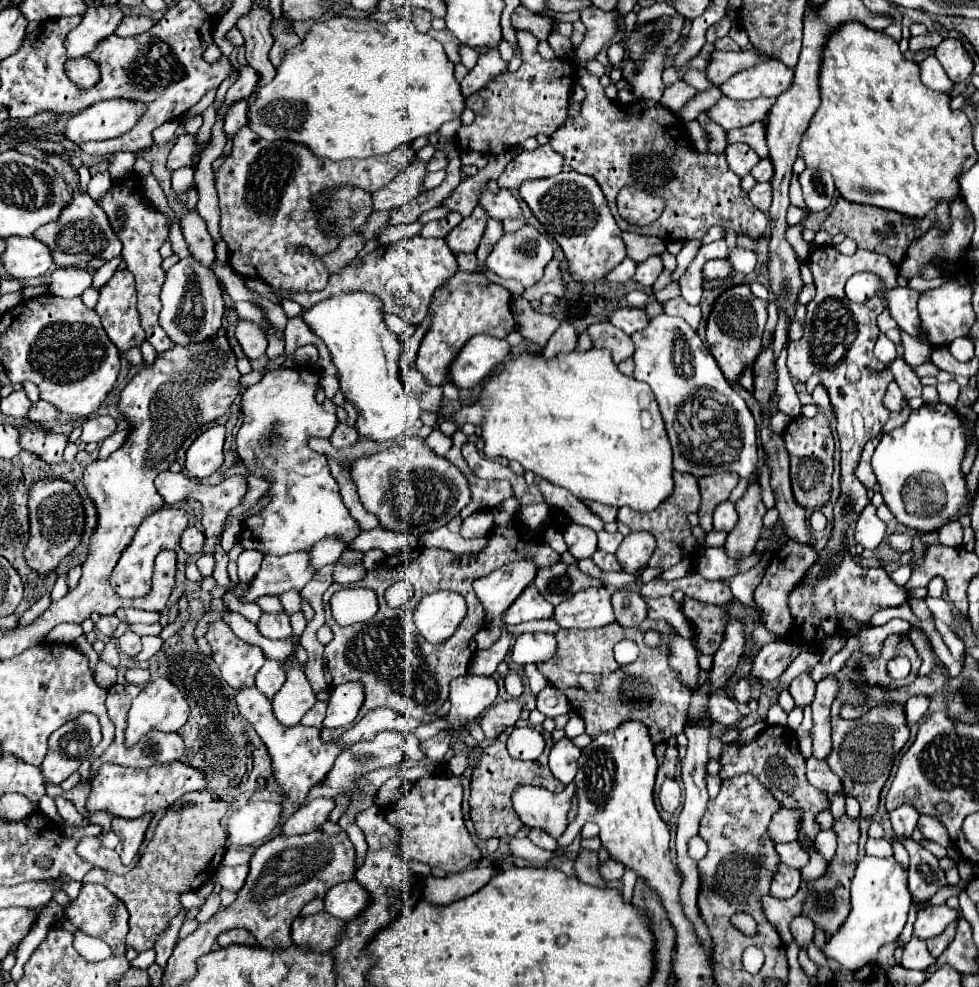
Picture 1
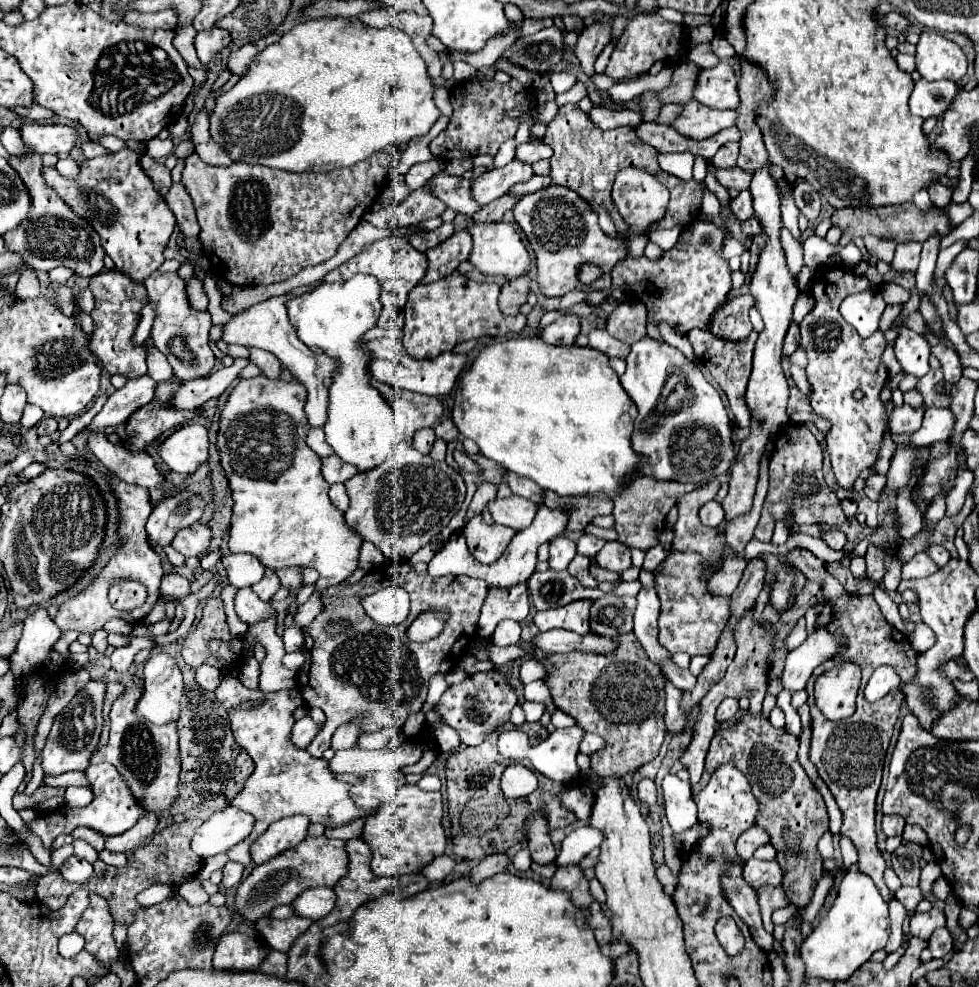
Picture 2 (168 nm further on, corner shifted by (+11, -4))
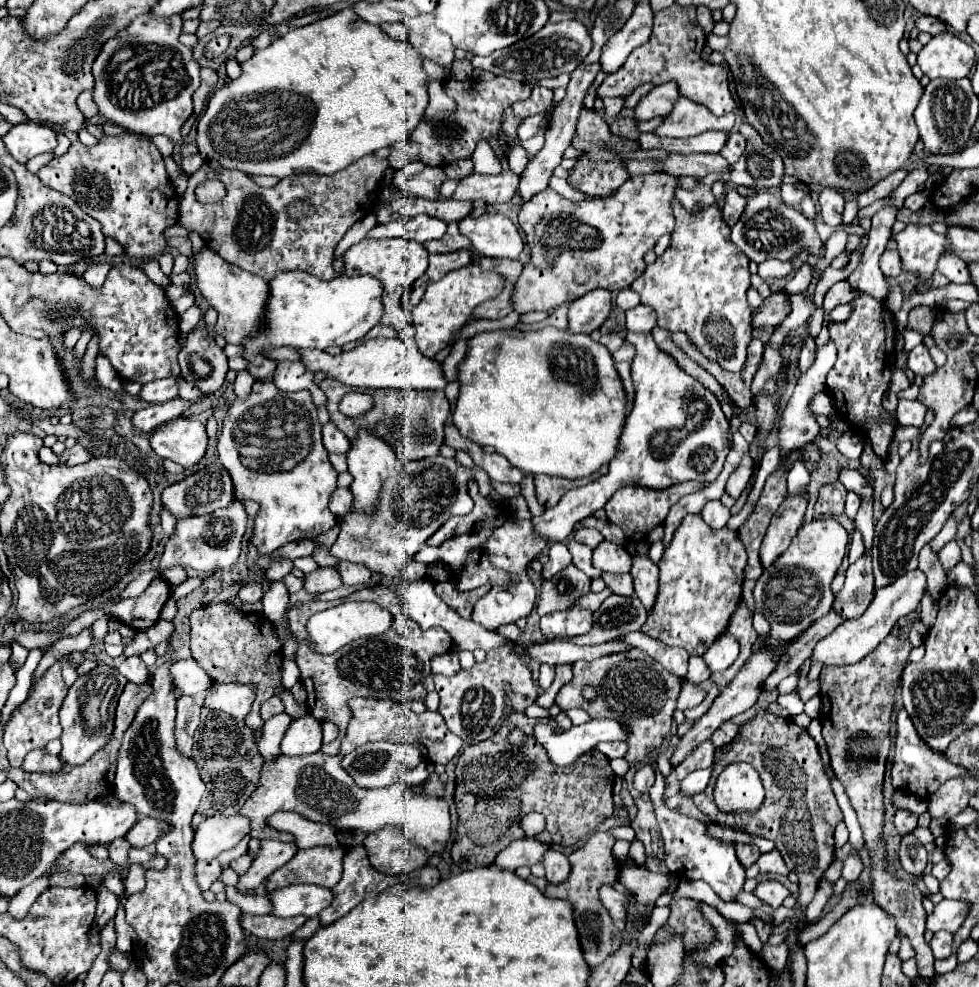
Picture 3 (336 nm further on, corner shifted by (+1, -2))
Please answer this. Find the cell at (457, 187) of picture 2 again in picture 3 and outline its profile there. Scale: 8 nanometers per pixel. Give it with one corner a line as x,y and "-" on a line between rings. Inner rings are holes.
425,168
415,176
403,176
403,170
395,170
395,176
391,180
391,184
399,190
411,192
413,196
421,196
421,198
429,198
429,200
437,200
437,188
441,186
441,182
445,180
445,172
443,168

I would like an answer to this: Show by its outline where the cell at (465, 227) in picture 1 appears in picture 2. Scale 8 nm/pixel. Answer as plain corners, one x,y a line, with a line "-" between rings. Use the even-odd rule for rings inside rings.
461,228
451,238
441,242
439,246
427,250
429,270
421,282
437,282
437,280
449,276
459,266
459,262
469,258
469,254
471,254
469,230

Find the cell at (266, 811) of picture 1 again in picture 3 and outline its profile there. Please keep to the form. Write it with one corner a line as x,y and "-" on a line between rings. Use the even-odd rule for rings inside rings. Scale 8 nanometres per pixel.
241,814
237,816
211,816
197,824
193,838
193,854
197,860
217,858
221,852
231,850
239,840
249,834
249,820

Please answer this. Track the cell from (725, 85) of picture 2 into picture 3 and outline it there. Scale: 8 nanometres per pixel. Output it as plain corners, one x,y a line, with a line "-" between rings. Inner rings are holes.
671,4
665,10
653,14
653,34
647,44
635,48
623,68
615,74
607,76
603,84
597,88
599,96
613,96
613,98
627,98
637,86
641,84
665,84
675,82
679,94
689,98
695,104
709,108
715,116
723,116
735,110
735,100
729,94
727,70
723,66
713,66
701,60
701,48
706,43
706,33
699,26
695,18
695,8
681,8
679,4

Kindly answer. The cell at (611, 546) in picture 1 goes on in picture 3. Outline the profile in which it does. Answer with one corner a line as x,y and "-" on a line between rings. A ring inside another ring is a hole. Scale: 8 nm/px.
583,526
573,532
573,538
577,542
583,542
583,544
591,546
591,548
595,548
603,540
603,536
599,534
599,530
595,530
595,528
583,528

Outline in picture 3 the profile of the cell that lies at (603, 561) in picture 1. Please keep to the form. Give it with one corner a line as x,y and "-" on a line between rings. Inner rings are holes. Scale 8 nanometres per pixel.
603,572
601,578
607,584
607,588
613,590
613,594
619,594
619,596
633,596
635,594
629,574
609,574
609,572

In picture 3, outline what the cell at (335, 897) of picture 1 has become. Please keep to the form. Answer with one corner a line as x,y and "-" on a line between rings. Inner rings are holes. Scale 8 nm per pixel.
291,884
275,892
265,892
273,906
273,916
291,918
291,916
317,916
323,908
331,904
331,890
315,884

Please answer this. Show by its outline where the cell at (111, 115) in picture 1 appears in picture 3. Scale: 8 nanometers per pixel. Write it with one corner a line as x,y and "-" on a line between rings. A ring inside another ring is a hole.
25,122
25,124
13,126
3,136
3,142
5,142
9,154
21,164
25,164
27,160
31,160
37,154
51,152
57,146
55,130
51,126
39,124
39,122

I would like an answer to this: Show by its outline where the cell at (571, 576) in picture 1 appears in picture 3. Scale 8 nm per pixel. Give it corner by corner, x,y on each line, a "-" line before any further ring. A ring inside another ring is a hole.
569,564
551,580
543,582
535,610
539,616
547,616
557,610
569,610
571,604
587,592
589,592
589,578
583,572
579,572
579,568

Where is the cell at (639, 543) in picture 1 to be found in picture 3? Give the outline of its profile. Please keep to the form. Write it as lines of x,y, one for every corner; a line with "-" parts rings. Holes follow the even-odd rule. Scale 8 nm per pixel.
603,540
593,550
593,566
599,568
601,572
625,574
631,570
631,554
621,544

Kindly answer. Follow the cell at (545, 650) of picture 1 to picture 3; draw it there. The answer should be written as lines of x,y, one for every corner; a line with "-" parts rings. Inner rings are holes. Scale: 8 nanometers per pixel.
629,632
625,636
625,640
629,644
633,644
635,648
641,648
643,652
647,652
653,660
661,662
669,672
673,672
675,676
683,678
687,674
687,660
689,654
683,648
677,646
667,646
659,640
653,640
649,636
645,636
643,632

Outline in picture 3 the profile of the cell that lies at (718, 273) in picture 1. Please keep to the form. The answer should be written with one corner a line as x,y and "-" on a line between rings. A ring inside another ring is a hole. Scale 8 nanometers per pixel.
677,198
673,202
675,214
675,232
671,234
669,248
657,258
655,264
649,264
647,270
631,284
641,296
641,304
651,306
657,312
657,326
665,330
679,330
685,332
691,344
703,352
709,360
717,362
723,370
739,372
747,358
747,346
751,342
751,308
747,304
747,290
749,290
749,260
739,252
739,248
731,242
729,234
731,228
723,222
719,206
709,206
699,214
689,214

